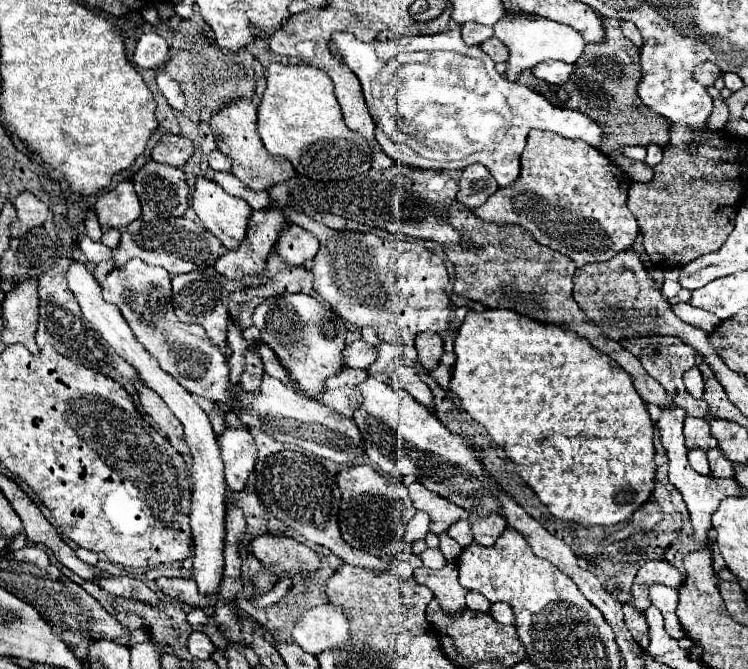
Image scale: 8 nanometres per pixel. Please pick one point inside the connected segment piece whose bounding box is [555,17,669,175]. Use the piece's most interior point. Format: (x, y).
(604, 85)

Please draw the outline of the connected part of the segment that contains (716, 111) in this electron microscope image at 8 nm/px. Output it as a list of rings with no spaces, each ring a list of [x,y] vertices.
[[[719,97],[719,99],[713,99],[713,111],[711,111],[711,115],[709,115],[709,119],[707,119],[705,125],[707,125],[709,129],[721,131],[721,129],[725,129],[727,119],[729,119],[729,111],[727,111],[725,101],[723,101],[721,97]]]

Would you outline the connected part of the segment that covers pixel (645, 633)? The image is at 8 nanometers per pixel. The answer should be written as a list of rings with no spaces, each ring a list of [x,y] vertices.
[[[627,603],[623,605],[623,611],[625,611],[627,629],[633,633],[635,641],[637,641],[643,649],[647,649],[647,647],[649,647],[649,625],[647,625],[647,621],[645,621],[637,611],[633,611],[631,605],[627,605]]]

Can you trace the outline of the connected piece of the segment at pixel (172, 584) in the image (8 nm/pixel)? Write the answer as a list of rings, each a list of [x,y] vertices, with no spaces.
[[[159,577],[155,579],[155,585],[159,591],[163,591],[165,595],[187,603],[191,607],[205,607],[207,603],[203,601],[203,597],[197,593],[197,585],[193,579],[185,579],[185,577]]]

